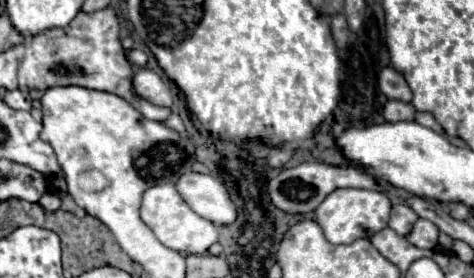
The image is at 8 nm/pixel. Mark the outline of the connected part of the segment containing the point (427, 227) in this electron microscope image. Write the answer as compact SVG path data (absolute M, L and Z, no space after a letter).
M420 218L416 220L416 224L412 226L410 234L406 234L408 242L414 244L416 248L428 248L428 250L434 250L438 246L438 228L436 224Z

